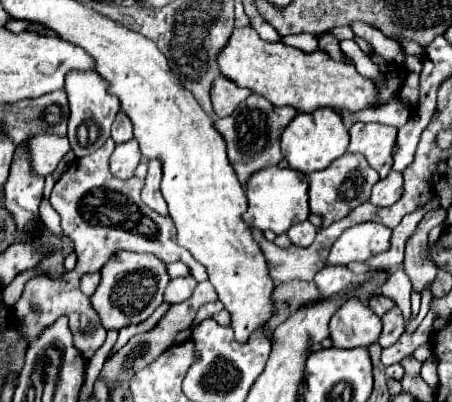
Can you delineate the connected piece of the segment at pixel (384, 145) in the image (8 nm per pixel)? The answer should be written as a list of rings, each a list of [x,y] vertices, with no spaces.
[[[353,124],[349,128],[351,142],[347,152],[359,152],[367,158],[371,168],[379,172],[381,178],[385,178],[391,172],[393,156],[391,150],[395,146],[397,128],[383,126],[383,124]]]

